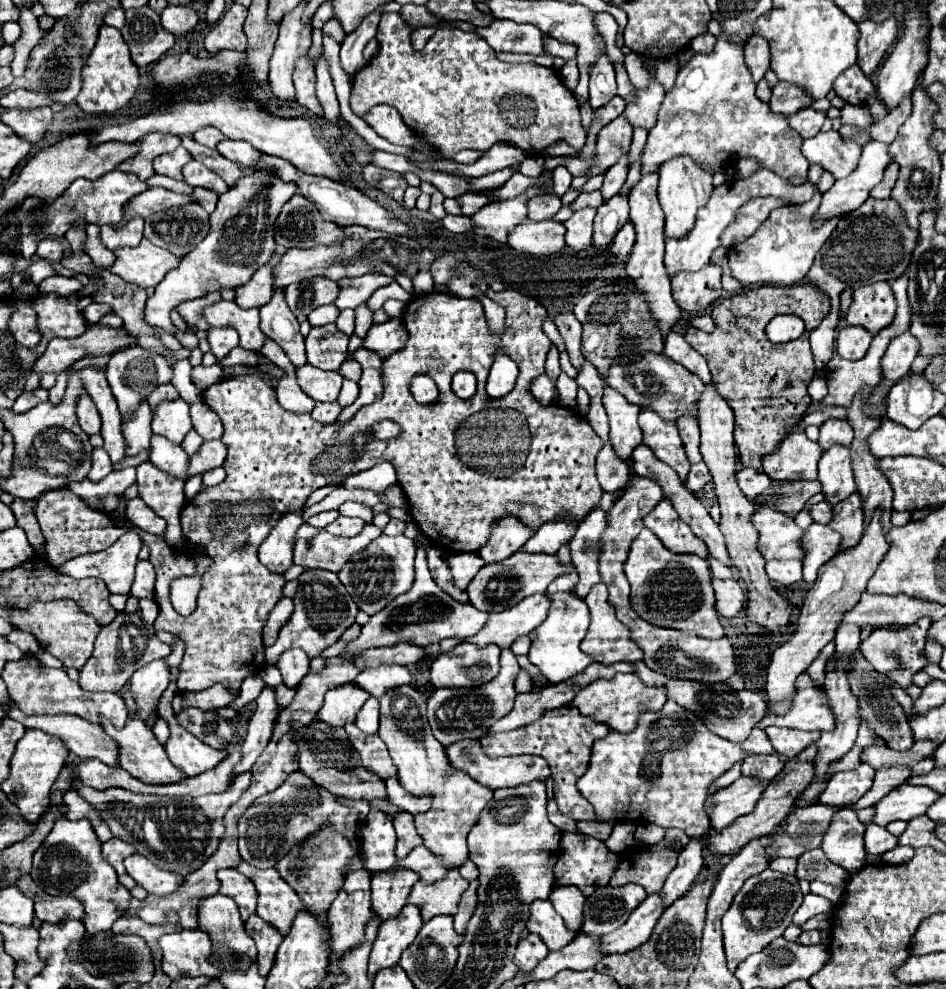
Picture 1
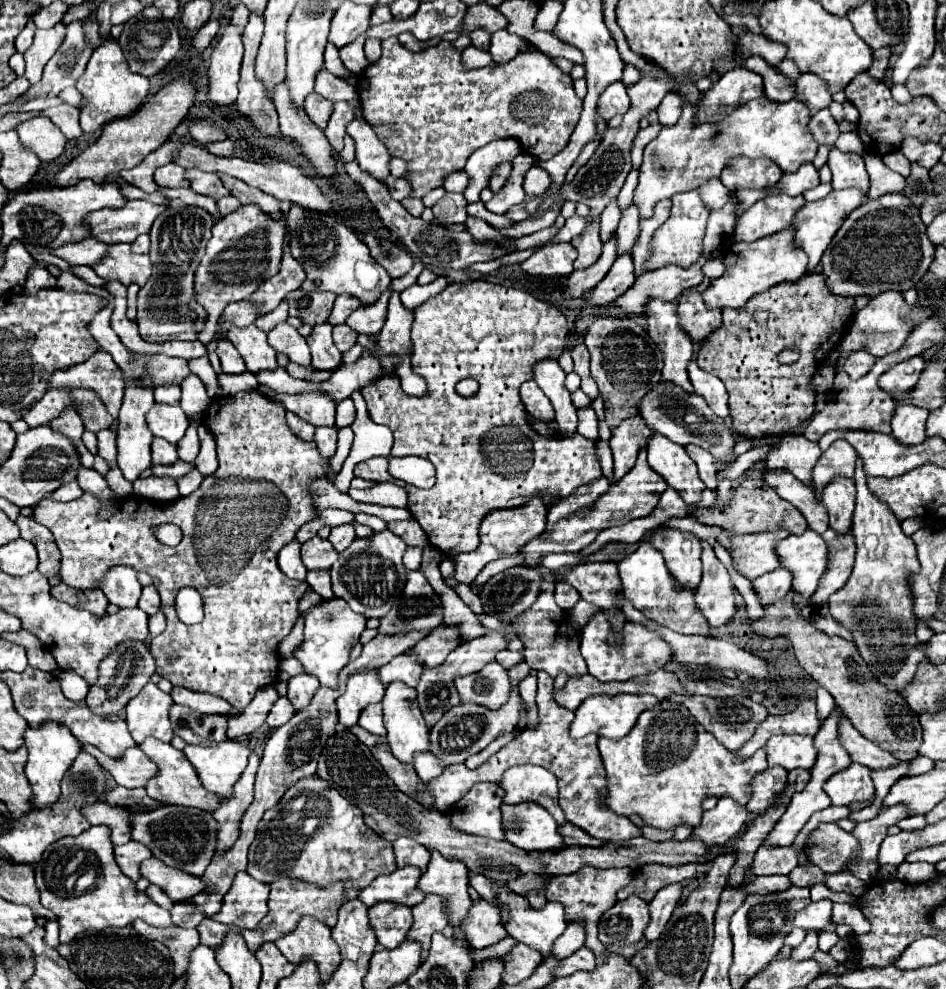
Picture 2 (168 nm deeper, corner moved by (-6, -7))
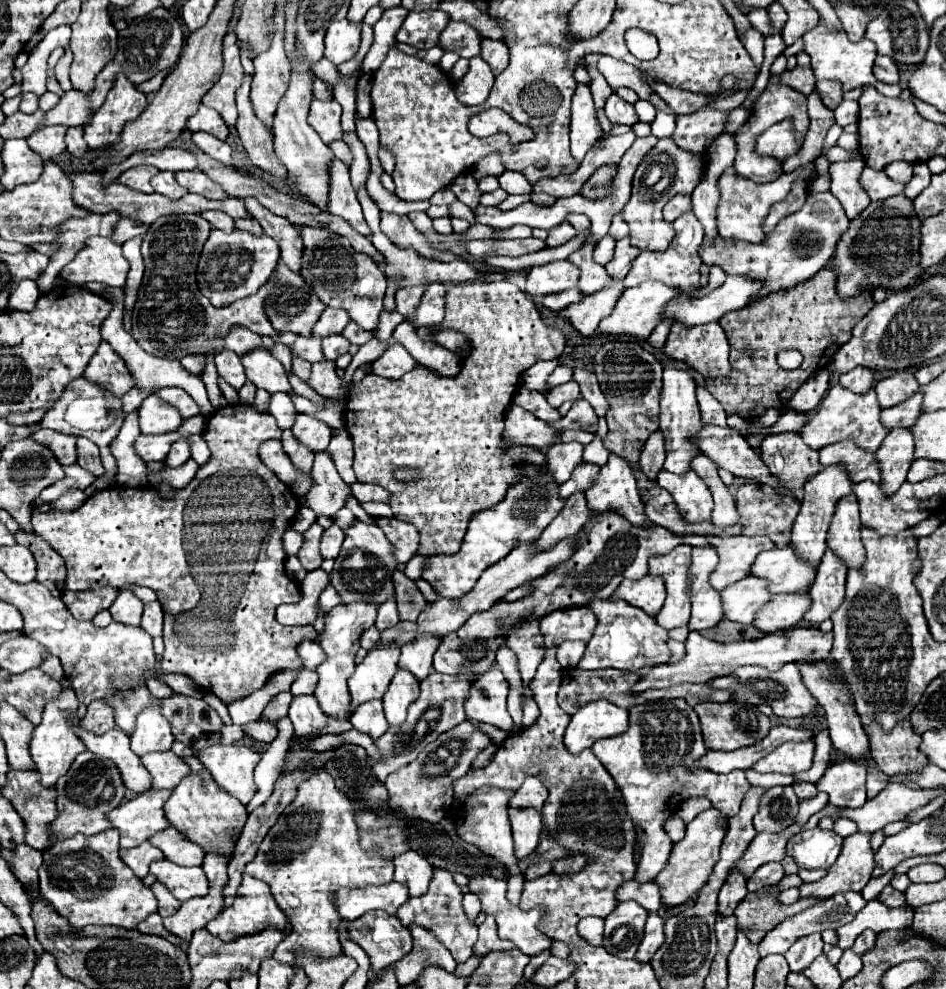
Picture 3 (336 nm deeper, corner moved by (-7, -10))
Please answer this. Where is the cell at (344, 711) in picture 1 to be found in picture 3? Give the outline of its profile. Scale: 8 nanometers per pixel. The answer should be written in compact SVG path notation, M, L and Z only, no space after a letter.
M397 645L387 647L373 647L367 657L357 665L353 677L349 679L349 691L351 691L351 711L357 709L357 705L373 699L381 699L385 695L385 689L389 687L399 661L401 649Z

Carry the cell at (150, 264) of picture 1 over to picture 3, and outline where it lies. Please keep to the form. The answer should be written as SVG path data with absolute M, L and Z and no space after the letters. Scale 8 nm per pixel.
M91 237L75 259L61 269L59 277L73 285L99 281L111 287L123 287L129 263L121 253L121 245L113 245L109 237Z

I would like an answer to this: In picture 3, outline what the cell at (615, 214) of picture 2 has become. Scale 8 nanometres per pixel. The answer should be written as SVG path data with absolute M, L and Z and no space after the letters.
M607 235L605 239L601 239L601 241L597 243L597 247L595 247L595 253L593 253L595 263L607 265L607 263L613 259L613 249L615 249L615 243L613 243L613 239L611 239L609 235Z

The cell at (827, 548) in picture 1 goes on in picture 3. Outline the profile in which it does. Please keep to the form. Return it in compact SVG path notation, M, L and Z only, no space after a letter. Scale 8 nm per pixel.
M793 547L763 551L749 567L749 575L765 579L771 593L805 593L815 581L813 567L801 561Z

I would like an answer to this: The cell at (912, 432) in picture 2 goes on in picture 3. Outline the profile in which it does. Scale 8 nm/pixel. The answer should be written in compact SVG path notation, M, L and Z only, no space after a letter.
M893 429L875 453L881 467L881 489L887 497L895 495L905 483L907 471L913 461L913 435L909 429Z

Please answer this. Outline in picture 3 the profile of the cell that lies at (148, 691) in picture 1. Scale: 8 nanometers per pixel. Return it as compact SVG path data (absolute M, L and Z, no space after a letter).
M155 699L153 705L149 705L137 717L137 729L131 735L131 749L141 757L151 751L169 751L173 741L175 737L171 735L171 729L165 717L161 717L159 701Z

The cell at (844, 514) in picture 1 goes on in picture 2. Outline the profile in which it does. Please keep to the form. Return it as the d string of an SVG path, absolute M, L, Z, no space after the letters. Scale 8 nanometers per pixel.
M828 528L822 534L822 538L828 542L828 548L832 550L832 558L828 564L828 574L824 574L824 578L820 578L820 586L818 586L816 594L810 598L810 604L814 604L814 606L824 606L828 596L844 586L844 582L850 576L850 570L854 564L854 554L856 554L852 532L838 534L836 530Z

